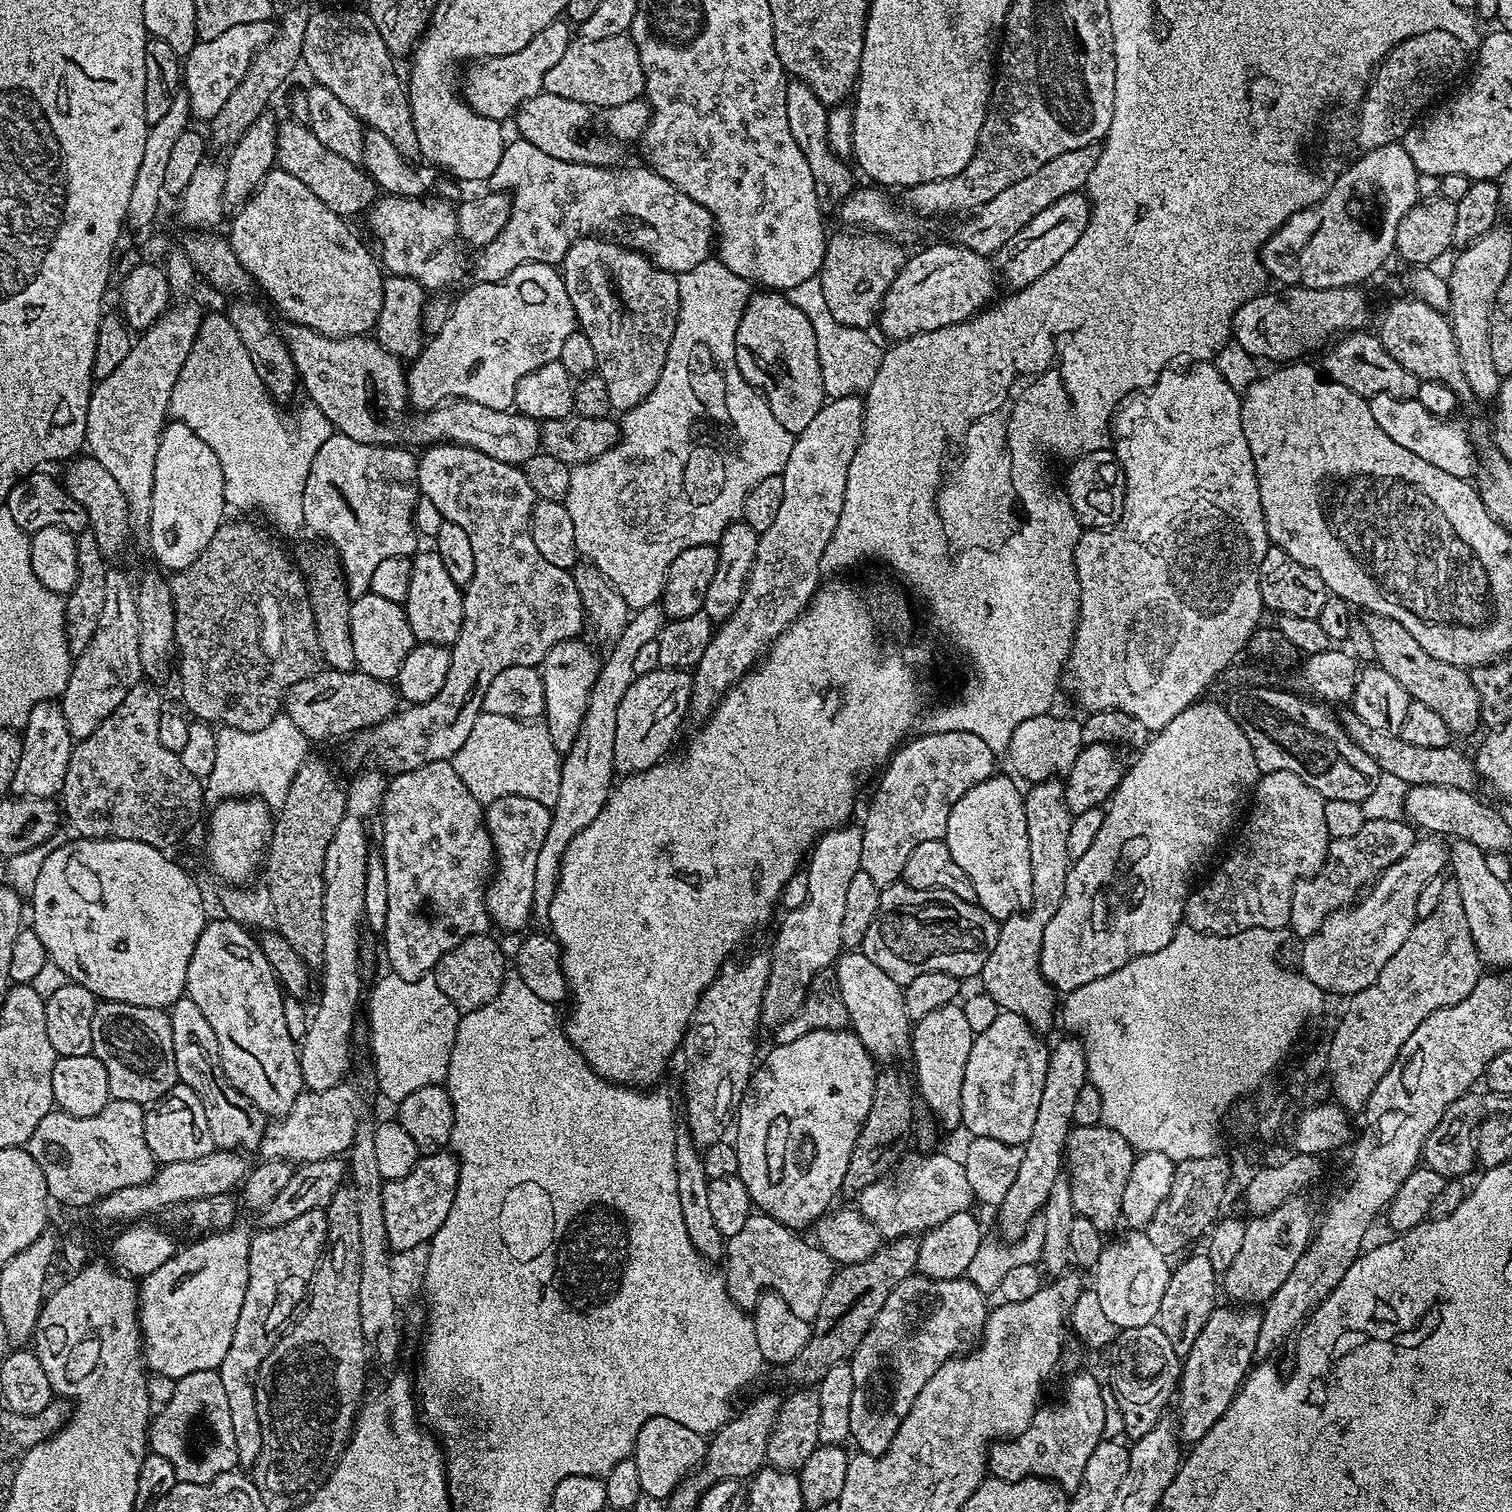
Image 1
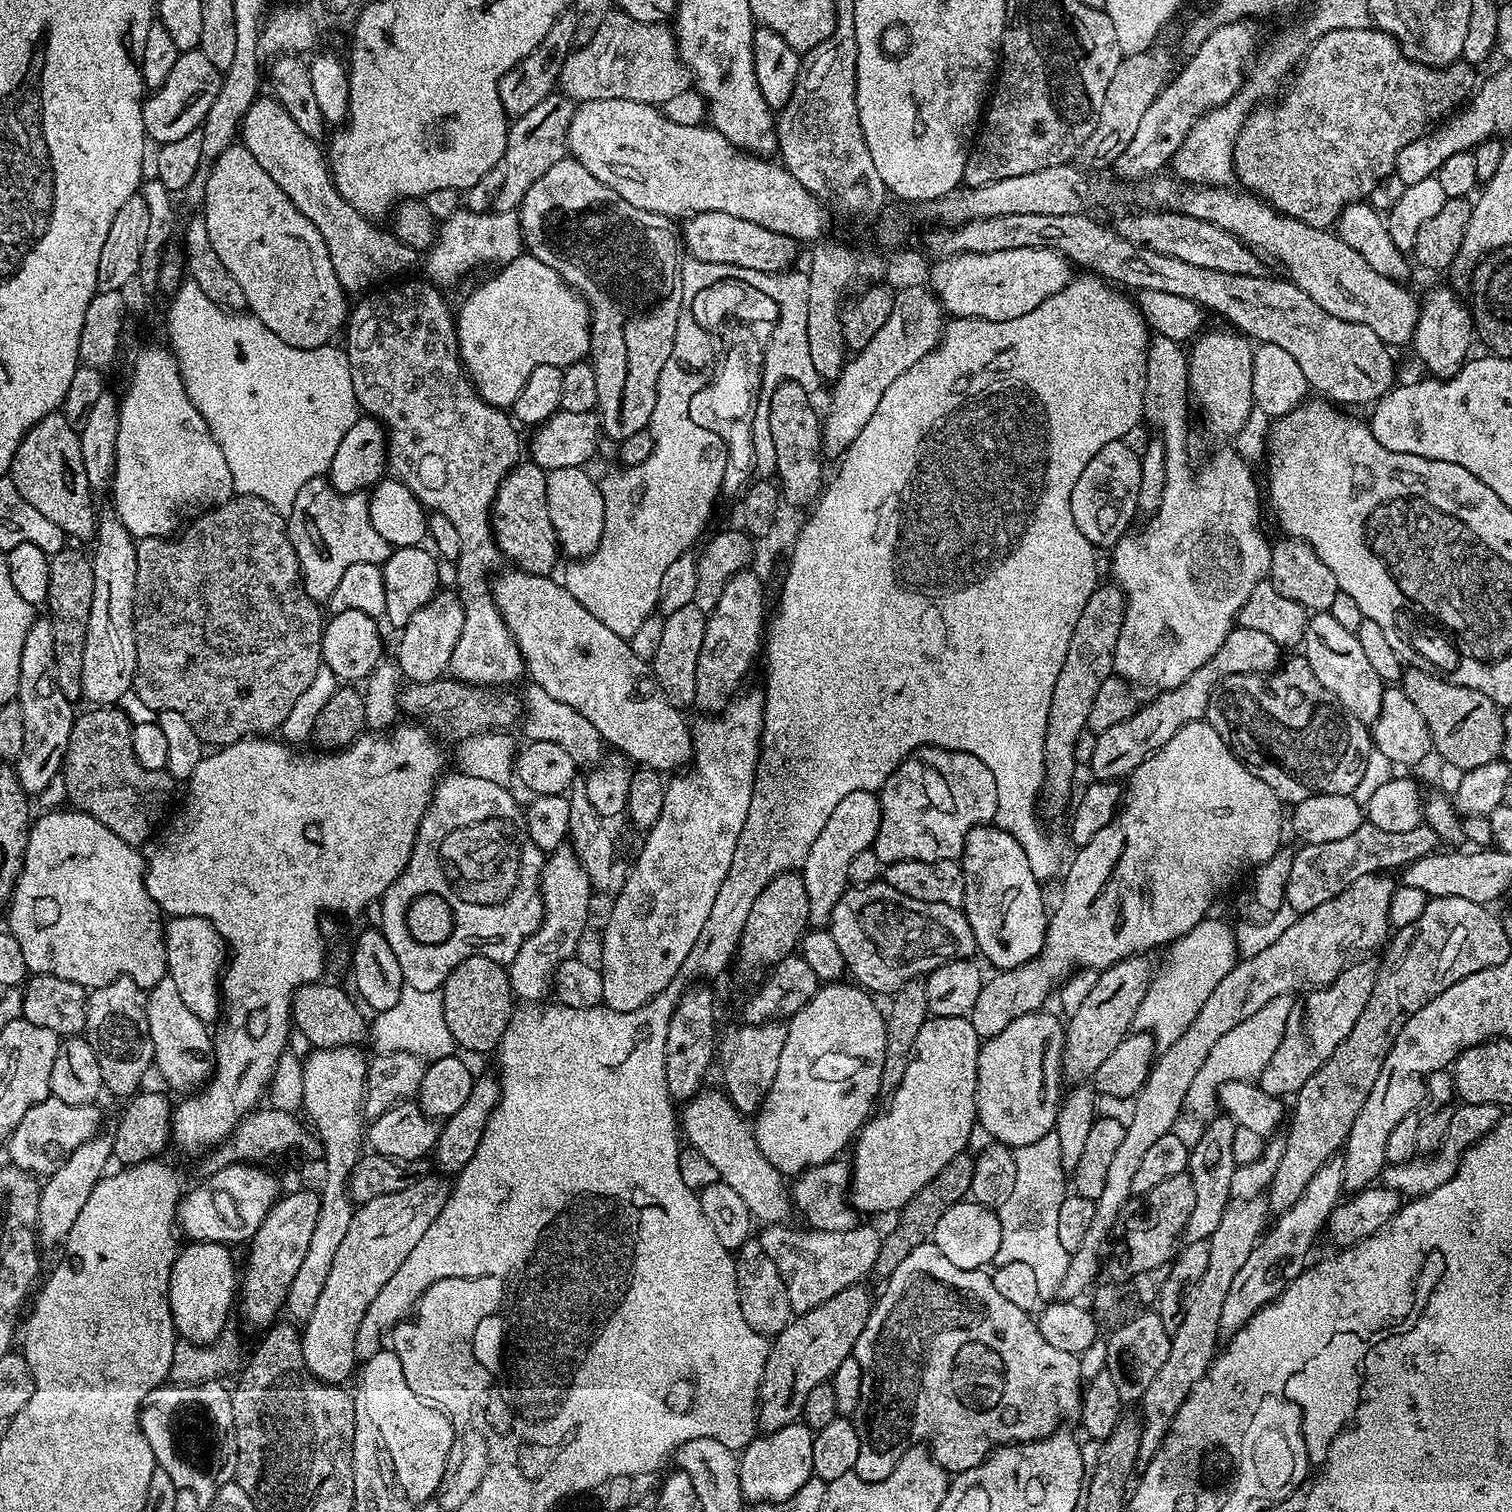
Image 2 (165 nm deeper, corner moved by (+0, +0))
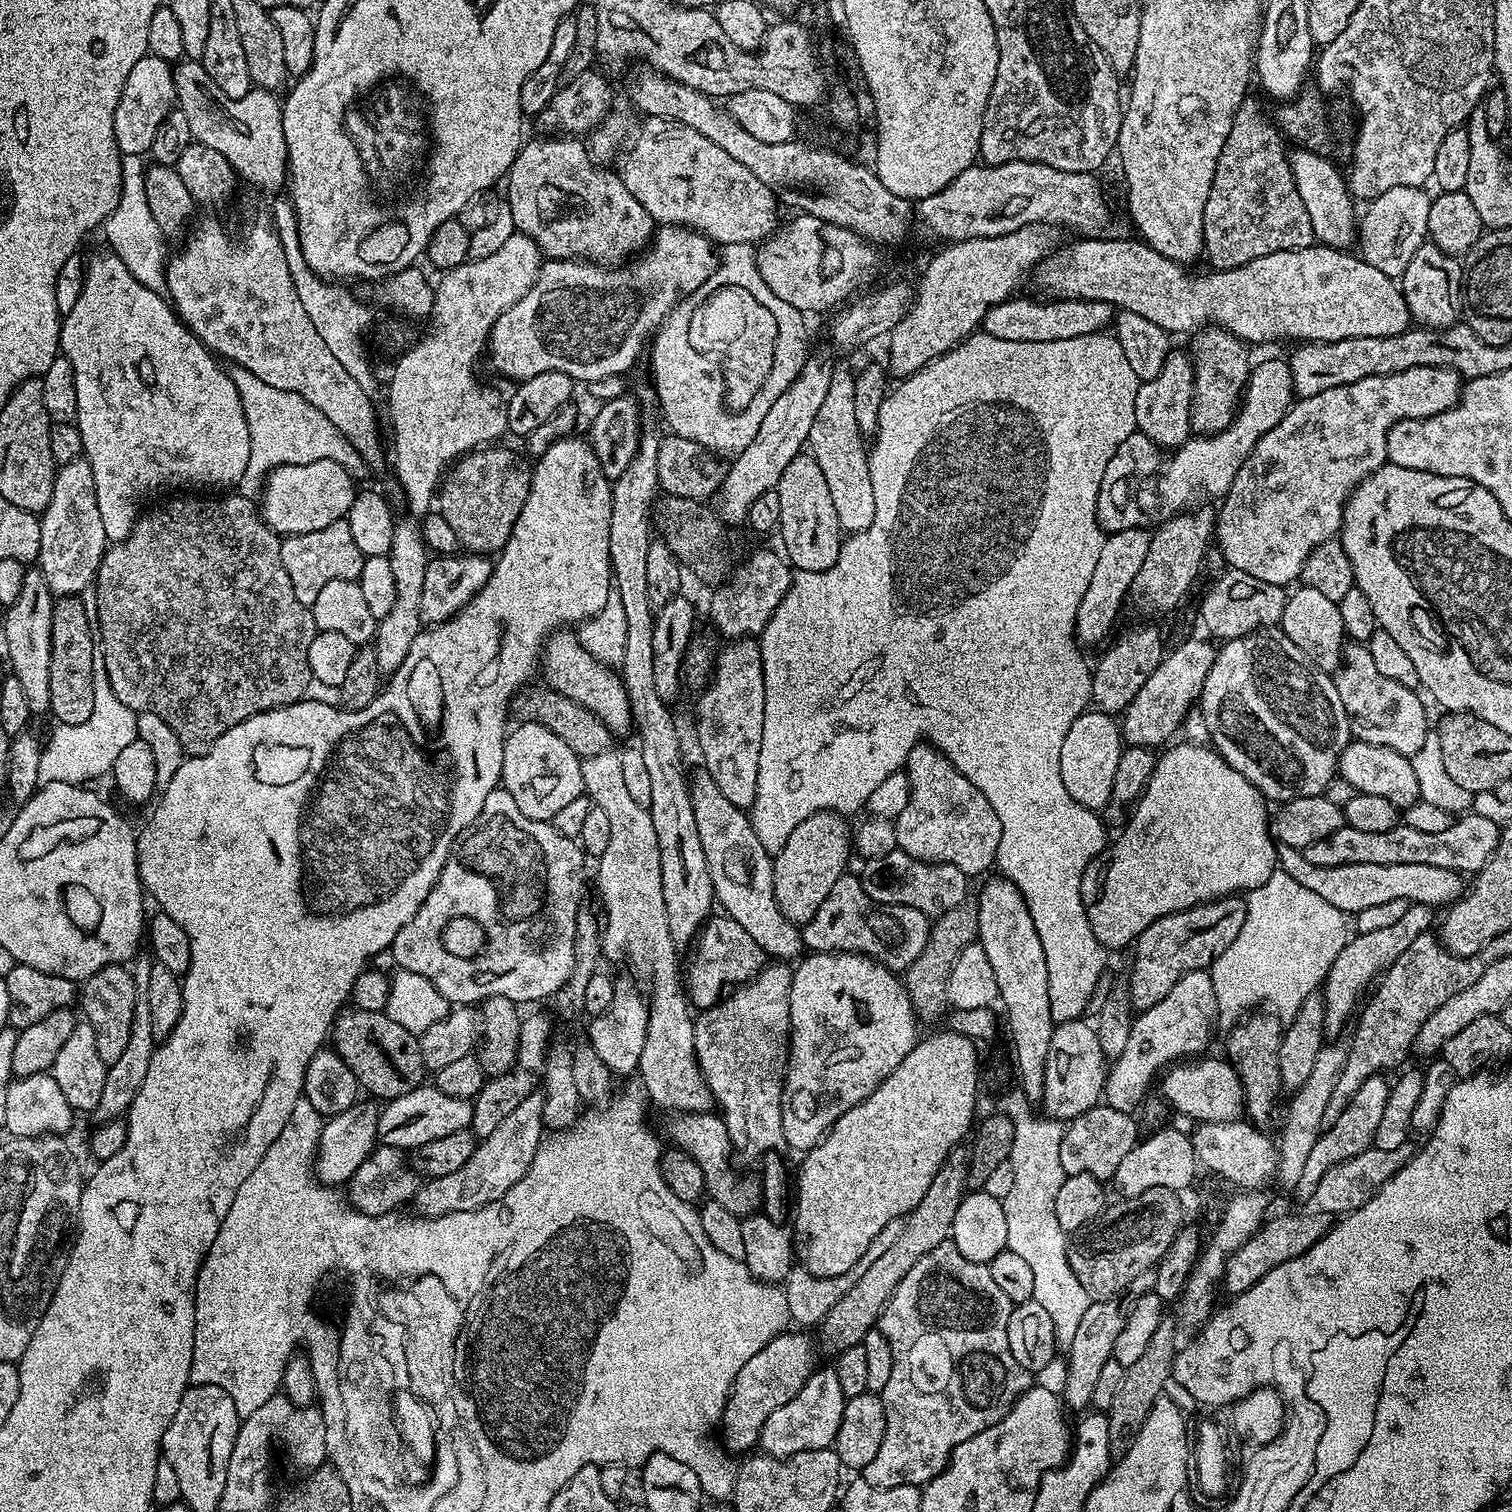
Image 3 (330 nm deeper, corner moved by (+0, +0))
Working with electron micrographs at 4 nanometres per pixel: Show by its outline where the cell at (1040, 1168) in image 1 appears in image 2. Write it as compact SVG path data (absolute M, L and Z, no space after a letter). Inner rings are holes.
M1147 955L1131 956L1114 966L1103 969L1092 984L1092 989L1080 1000L1080 1005L1066 1020L1064 1029L1064 1063L1062 1076L1069 1085L1083 1085L1091 1081L1095 1072L1118 1044L1133 1031L1138 1006L1146 998L1146 990L1154 975L1154 964Z

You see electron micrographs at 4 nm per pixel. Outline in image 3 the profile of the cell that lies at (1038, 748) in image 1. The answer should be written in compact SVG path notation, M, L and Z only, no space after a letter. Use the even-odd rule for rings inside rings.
M1099 710L1083 712L1070 726L1062 742L1061 769L1063 785L1075 801L1093 810L1109 805L1118 759L1124 749L1123 735L1115 717Z

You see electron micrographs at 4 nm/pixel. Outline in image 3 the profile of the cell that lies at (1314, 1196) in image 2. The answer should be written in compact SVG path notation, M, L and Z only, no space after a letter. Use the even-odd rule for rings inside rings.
M1383 1075L1366 1078L1366 1082L1362 1082L1362 1086L1354 1090L1342 1114L1338 1114L1338 1118L1321 1131L1313 1148L1310 1149L1310 1155L1306 1157L1306 1167L1302 1169L1302 1174L1296 1183L1295 1195L1310 1198L1318 1182L1322 1182L1322 1174L1326 1174L1326 1170L1338 1166L1338 1162L1346 1162L1354 1158L1354 1154L1362 1154L1367 1148L1373 1147L1374 1130L1378 1130L1378 1122L1384 1113L1390 1087L1389 1081L1386 1082L1384 1079Z

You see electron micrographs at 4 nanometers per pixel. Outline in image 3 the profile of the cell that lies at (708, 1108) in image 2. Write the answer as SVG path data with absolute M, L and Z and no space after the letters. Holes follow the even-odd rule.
M609 750L602 754L583 757L580 761L584 792L593 805L601 808L610 821L610 846L598 858L600 864L596 868L596 888L600 891L602 912L602 931L600 947L603 959L625 960L633 964L640 972L648 975L648 1029L646 1042L642 1046L642 1058L638 1069L638 1077L648 1091L647 1099L660 1108L669 1108L672 1114L682 1112L713 1111L714 1101L710 1090L704 1084L704 1075L696 1061L694 1046L694 1016L688 1013L689 1001L682 991L682 968L676 961L678 949L672 940L670 926L666 922L666 898L662 898L662 858L658 850L658 834L654 834L654 822L647 808L638 806L634 798L630 798L630 790L622 775L620 752Z

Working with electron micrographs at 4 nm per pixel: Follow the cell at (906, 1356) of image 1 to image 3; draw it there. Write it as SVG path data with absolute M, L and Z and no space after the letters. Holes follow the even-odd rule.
M950 1242L934 1246L934 1250L930 1250L930 1254L926 1254L926 1258L922 1258L922 1262L914 1262L910 1274L906 1274L906 1278L902 1278L902 1282L898 1282L894 1294L888 1299L888 1305L880 1312L878 1331L884 1335L890 1346L892 1365L890 1366L890 1378L878 1394L886 1418L886 1430L882 1434L882 1446L878 1446L878 1454L874 1454L874 1462L870 1462L862 1469L862 1479L865 1482L870 1486L882 1489L902 1486L903 1484L917 1486L927 1484L943 1468L948 1467L948 1460L952 1457L952 1451L955 1448L962 1446L962 1442L966 1442L966 1438L974 1438L974 1434L998 1423L1014 1406L1018 1397L1027 1388L1033 1387L1033 1373L1026 1371L1018 1362L1014 1362L1014 1354L1010 1354L1010 1346L1006 1338L1006 1326L1010 1322L1013 1307L1012 1300L1006 1298L1006 1294L1002 1294L1001 1288L994 1283L994 1277L990 1275L988 1266L978 1262L970 1262L970 1258L962 1258L958 1246L954 1246Z

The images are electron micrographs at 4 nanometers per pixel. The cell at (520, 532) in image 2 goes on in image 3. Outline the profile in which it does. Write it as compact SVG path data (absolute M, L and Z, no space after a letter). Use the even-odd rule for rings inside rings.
M484 446L459 457L438 485L438 511L442 518L446 518L450 530L454 530L454 538L458 538L460 548L472 554L496 554L506 546L514 530L514 522L518 522L518 514L522 514L522 506L526 506L526 494L530 494L530 464L518 453L496 447L500 446Z

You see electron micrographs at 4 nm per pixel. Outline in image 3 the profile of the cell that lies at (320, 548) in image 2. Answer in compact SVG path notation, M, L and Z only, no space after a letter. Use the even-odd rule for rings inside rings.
M347 519L335 520L330 526L322 526L322 530L310 530L308 534L285 536L280 541L280 549L282 566L286 566L286 574L290 574L290 586L294 586L294 598L309 606L314 598L318 598L318 590L322 590L326 582L359 581L364 565L365 556L360 553L358 546L354 546L354 538L350 538Z

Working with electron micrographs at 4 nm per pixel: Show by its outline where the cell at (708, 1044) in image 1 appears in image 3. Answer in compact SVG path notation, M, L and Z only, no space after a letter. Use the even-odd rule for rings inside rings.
M815 812L806 822L794 826L794 834L786 838L786 846L775 853L772 869L774 870L774 898L778 910L791 924L802 926L814 914L818 906L826 902L826 894L834 890L834 882L845 875L848 855L854 852L854 832L843 815L839 812Z

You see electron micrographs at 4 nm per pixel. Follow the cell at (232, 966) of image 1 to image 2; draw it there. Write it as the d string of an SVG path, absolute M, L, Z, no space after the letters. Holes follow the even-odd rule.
M173 916L164 928L168 945L168 975L178 985L178 994L189 1010L205 1022L222 1012L222 973L226 967L226 945L218 930L206 918Z

